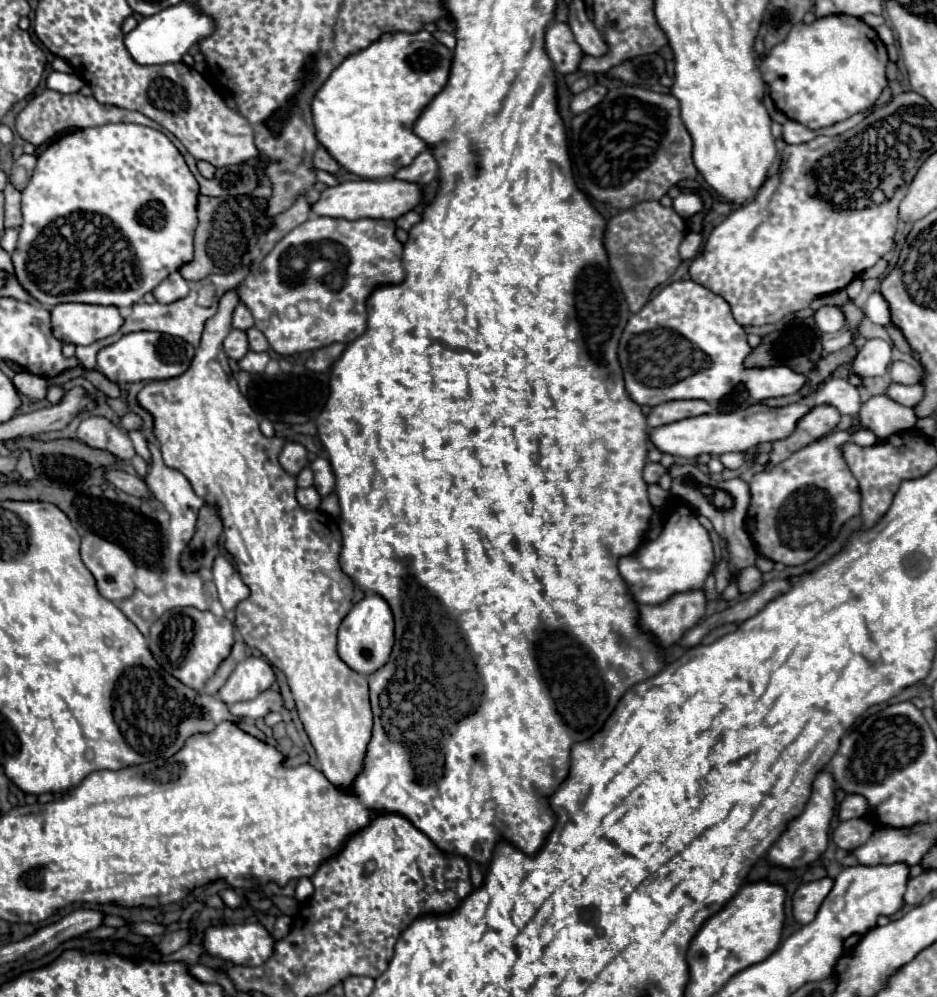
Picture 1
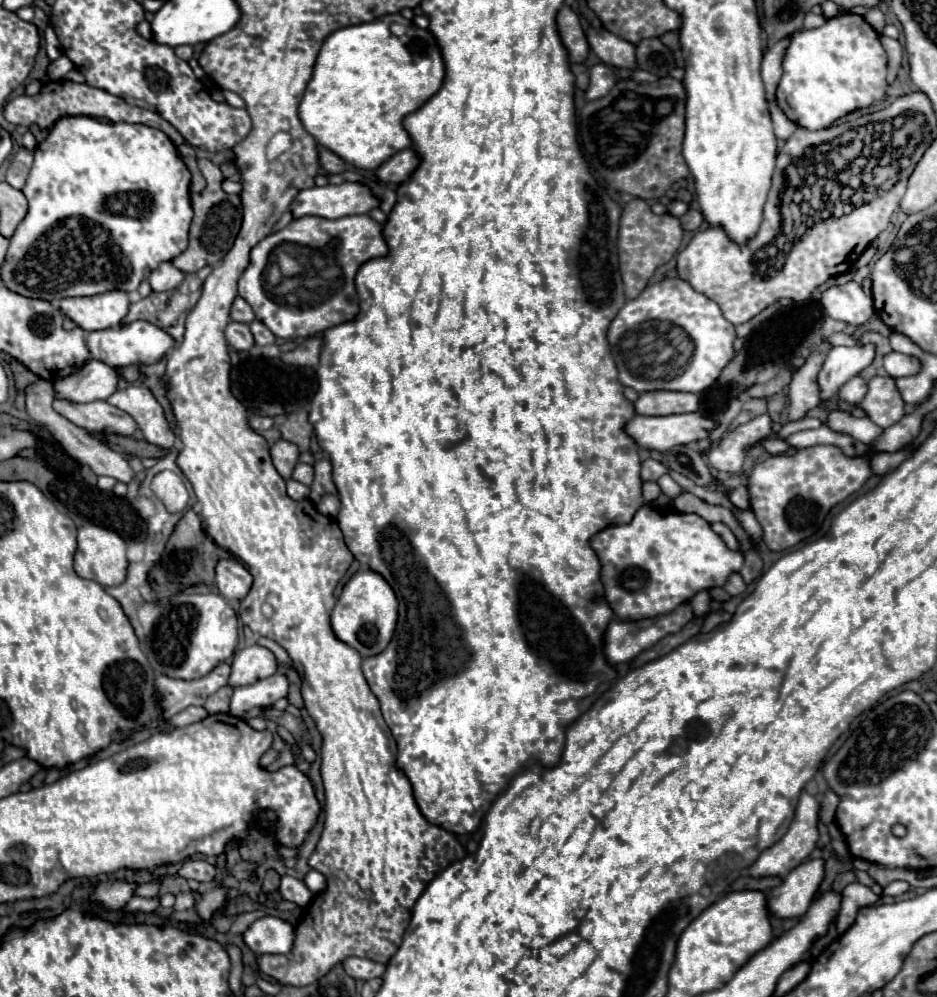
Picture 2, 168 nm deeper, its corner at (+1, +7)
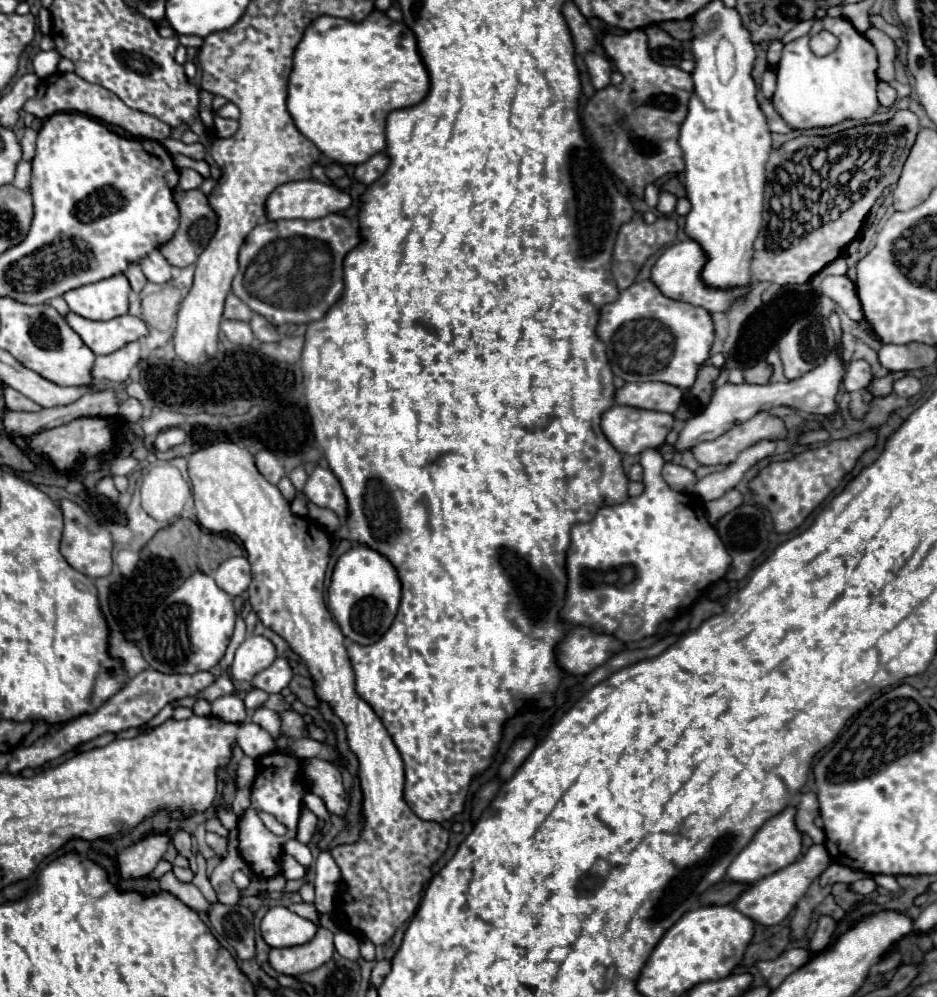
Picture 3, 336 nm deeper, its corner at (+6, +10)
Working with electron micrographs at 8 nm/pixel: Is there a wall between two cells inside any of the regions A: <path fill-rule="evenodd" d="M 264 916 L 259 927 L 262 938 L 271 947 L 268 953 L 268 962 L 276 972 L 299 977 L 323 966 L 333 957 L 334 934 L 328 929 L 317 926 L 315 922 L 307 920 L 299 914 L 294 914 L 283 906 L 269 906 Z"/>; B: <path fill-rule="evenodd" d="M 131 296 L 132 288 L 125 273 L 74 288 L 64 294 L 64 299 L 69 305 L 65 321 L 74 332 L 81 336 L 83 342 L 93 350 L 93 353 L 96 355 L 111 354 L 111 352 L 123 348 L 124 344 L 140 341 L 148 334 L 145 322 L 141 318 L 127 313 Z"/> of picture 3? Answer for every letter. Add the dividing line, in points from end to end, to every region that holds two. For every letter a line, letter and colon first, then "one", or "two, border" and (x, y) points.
A: two, border (320, 927), (304, 943), (287, 947), (271, 947)
B: two, border (69, 311), (98, 320), (110, 319), (127, 313)

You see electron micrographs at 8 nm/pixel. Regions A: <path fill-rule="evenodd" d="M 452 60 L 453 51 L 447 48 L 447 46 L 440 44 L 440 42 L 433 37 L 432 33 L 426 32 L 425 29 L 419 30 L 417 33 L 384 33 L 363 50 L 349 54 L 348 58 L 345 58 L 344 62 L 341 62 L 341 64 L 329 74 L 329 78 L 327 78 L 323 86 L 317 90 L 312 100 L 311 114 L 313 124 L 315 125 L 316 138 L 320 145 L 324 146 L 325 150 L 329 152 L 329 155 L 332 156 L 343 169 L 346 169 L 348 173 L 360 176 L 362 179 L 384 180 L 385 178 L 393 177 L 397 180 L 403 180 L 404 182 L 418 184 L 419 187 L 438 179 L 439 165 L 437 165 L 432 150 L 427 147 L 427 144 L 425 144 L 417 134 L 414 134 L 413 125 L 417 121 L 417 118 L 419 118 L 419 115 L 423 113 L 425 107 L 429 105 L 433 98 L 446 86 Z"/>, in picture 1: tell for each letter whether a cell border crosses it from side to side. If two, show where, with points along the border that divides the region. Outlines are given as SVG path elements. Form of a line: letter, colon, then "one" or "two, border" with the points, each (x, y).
A: two, border (427, 148), (422, 150), (408, 165), (403, 165), (393, 176)

